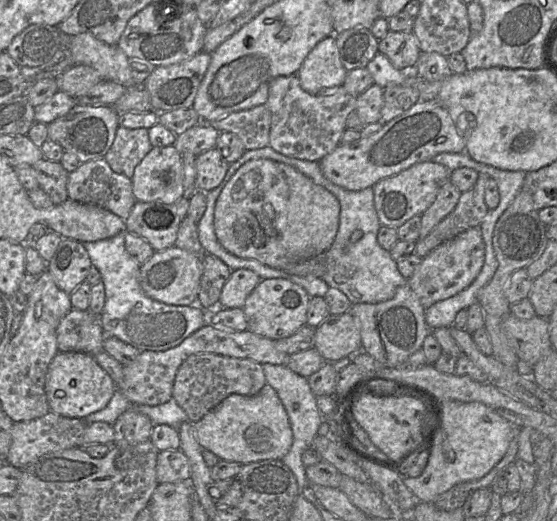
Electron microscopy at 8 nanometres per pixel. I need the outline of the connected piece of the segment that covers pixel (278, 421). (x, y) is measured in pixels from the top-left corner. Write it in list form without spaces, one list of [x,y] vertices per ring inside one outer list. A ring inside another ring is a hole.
[[[269,385],[253,396],[231,394],[199,421],[193,423],[197,442],[221,460],[249,464],[281,460],[290,450],[293,434],[287,412]]]

